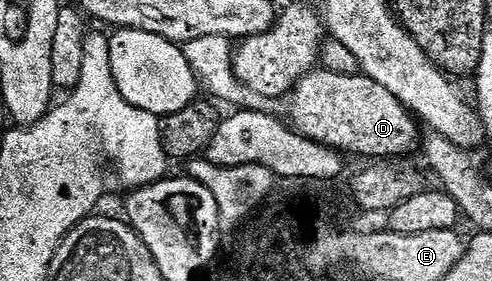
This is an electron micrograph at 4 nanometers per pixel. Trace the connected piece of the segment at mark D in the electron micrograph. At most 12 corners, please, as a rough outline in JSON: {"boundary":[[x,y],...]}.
{"boundary":[[314,68],[292,125],[368,160],[418,149],[418,123],[383,84]]}

